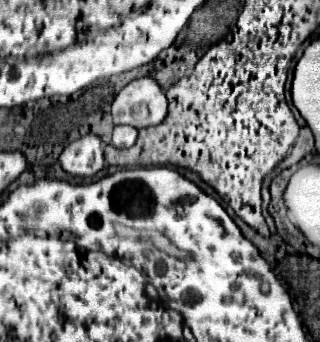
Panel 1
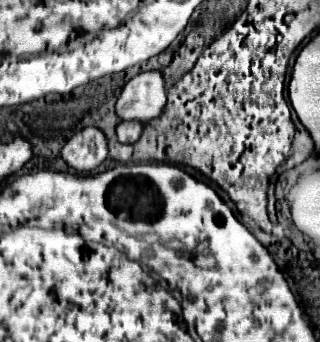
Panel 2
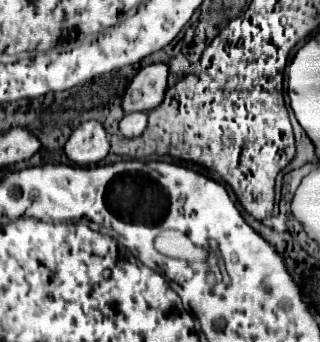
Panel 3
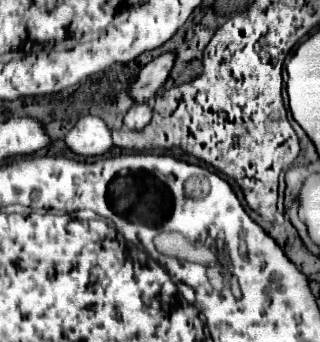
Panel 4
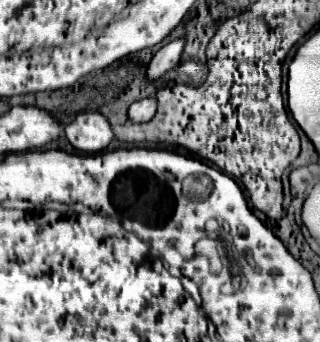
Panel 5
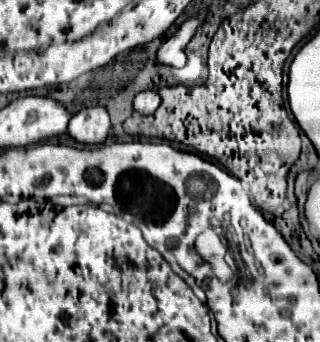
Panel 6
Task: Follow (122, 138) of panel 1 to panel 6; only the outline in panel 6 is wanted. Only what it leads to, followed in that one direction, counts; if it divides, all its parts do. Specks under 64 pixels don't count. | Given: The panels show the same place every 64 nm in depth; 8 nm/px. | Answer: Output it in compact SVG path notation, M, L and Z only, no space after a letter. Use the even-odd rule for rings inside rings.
M142 90L134 98L134 110L136 110L136 114L142 114L142 116L154 114L154 110L158 106L160 106L160 94L158 94L158 90Z

